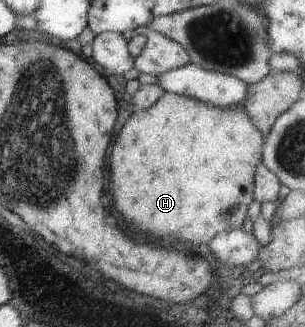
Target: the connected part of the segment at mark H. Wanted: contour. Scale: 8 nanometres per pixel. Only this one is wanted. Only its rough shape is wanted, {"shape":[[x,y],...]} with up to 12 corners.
{"shape":[[165,92],[110,157],[134,231],[241,227],[263,136],[243,103]]}

